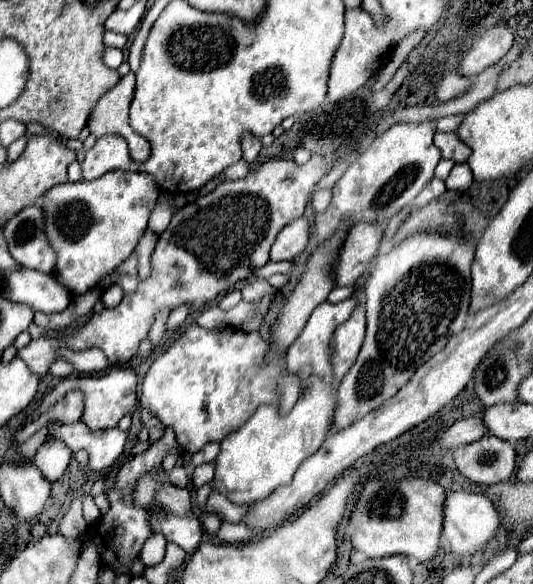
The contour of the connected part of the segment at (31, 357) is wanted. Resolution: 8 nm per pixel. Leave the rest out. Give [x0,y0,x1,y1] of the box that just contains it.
[18,154,326,376]

